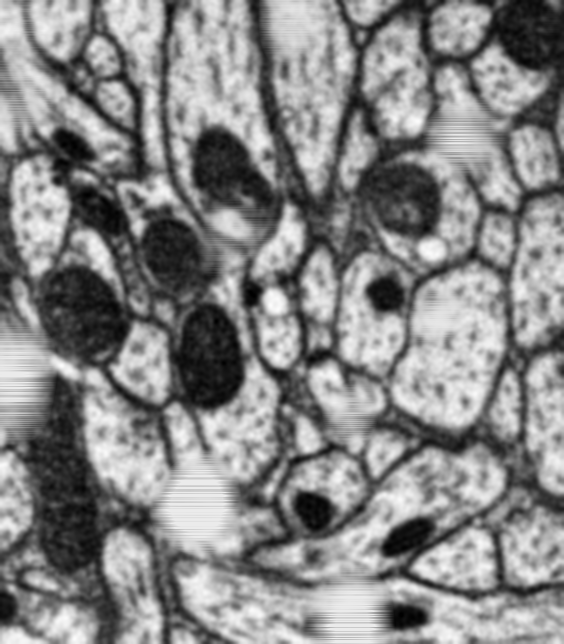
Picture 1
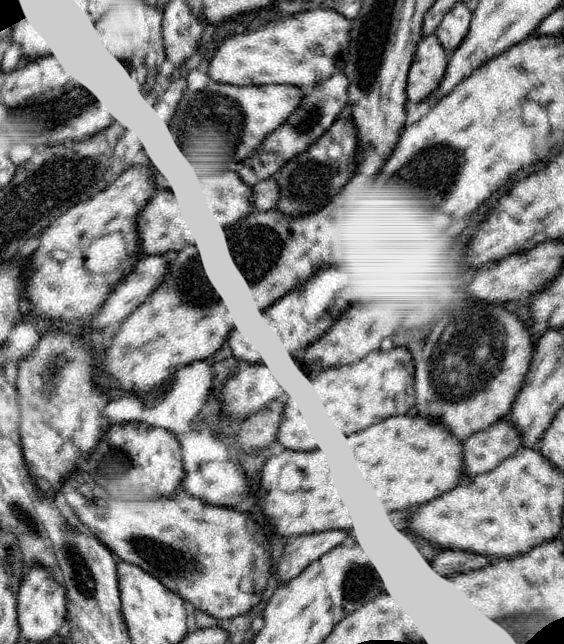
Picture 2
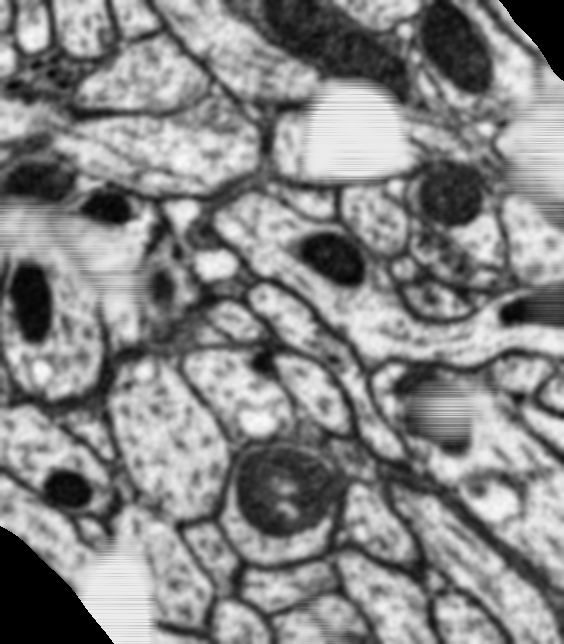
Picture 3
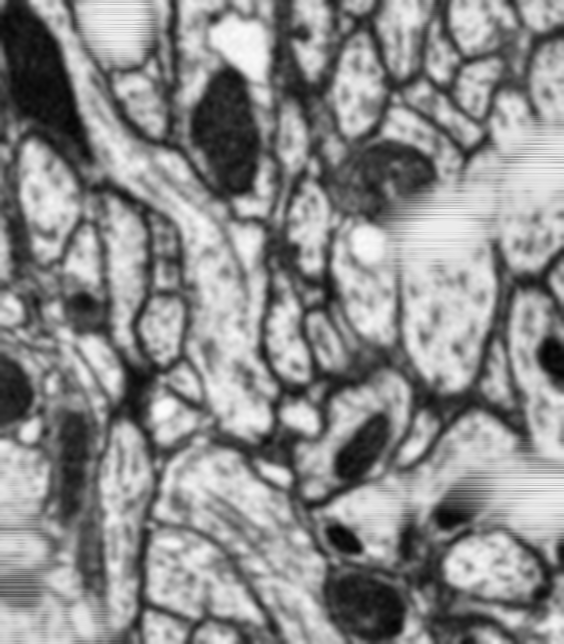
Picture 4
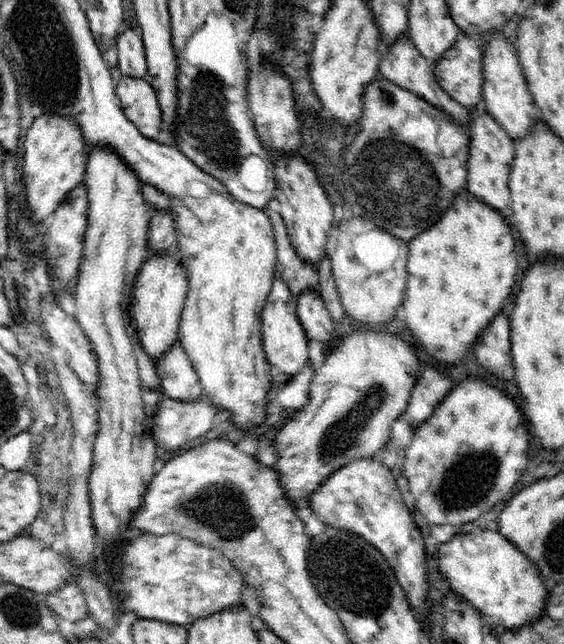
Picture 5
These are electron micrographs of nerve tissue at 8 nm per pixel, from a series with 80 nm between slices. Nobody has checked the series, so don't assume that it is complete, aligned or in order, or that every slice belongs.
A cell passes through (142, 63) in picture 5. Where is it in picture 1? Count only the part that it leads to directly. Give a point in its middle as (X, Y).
(102, 56)

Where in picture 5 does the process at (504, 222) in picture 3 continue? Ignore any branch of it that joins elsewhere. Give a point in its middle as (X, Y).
(54, 149)

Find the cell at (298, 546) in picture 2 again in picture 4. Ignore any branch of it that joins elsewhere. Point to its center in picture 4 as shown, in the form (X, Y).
(497, 386)

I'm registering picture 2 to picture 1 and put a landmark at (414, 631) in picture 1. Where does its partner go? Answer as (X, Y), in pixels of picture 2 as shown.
(66, 585)

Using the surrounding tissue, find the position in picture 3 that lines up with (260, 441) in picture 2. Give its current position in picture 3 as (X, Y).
(174, 330)

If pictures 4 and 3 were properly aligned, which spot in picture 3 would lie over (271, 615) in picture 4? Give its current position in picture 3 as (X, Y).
(91, 105)

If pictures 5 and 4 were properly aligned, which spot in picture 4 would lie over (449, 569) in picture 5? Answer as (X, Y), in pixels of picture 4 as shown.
(461, 571)

